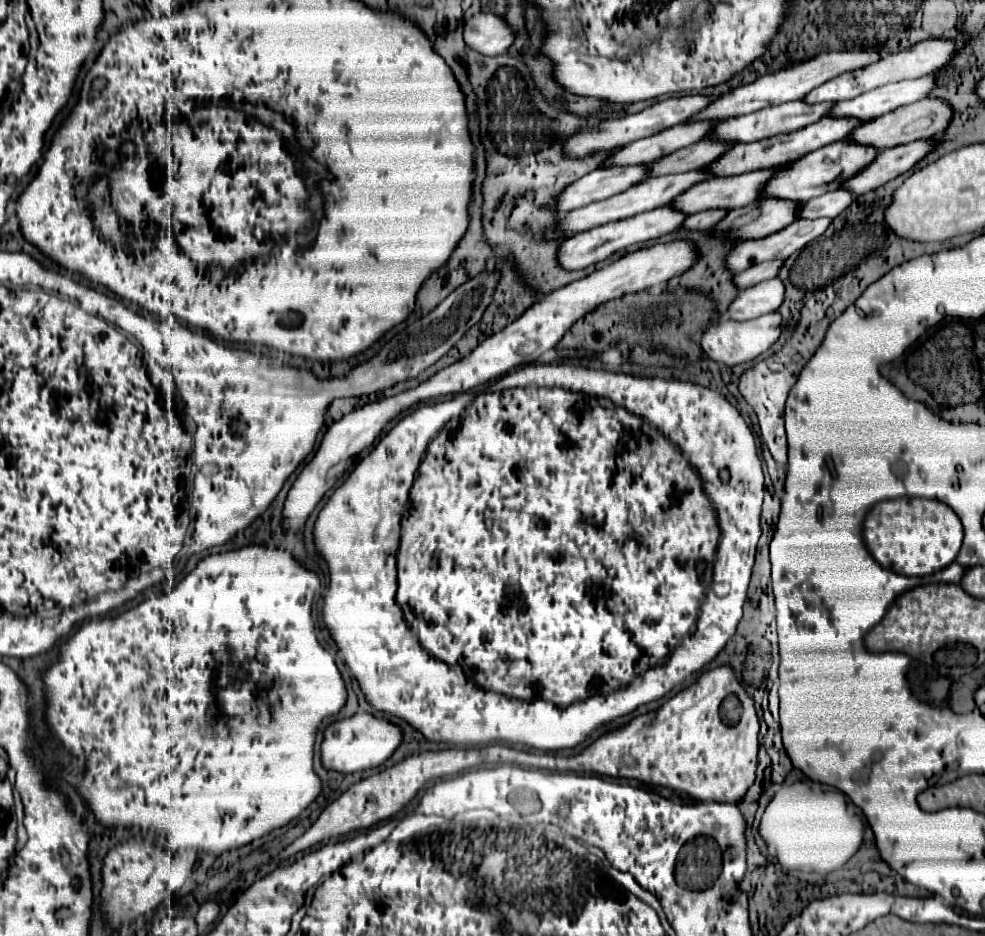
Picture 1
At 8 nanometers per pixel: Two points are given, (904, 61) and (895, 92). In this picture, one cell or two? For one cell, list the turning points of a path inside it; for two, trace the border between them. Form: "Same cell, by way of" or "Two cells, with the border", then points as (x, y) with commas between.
Two cells, with the border (836, 102), (855, 99), (858, 95), (862, 95), (862, 93), (867, 93), (872, 89), (883, 87), (890, 83), (923, 77), (928, 73), (940, 72)

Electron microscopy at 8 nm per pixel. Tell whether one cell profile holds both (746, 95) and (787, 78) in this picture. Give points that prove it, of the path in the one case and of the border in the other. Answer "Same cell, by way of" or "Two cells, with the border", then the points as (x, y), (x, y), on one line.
Same cell, by way of (767, 90)

